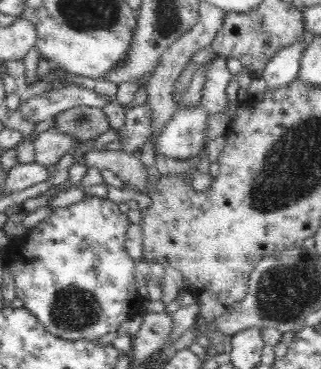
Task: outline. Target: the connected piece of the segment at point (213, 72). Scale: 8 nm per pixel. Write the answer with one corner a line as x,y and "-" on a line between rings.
214,55
206,71
200,103
204,103
205,109
210,114
217,115
226,112
227,107
233,107
231,103
228,103
226,96
227,85
231,83
231,77
233,77
227,68
227,59
226,55

